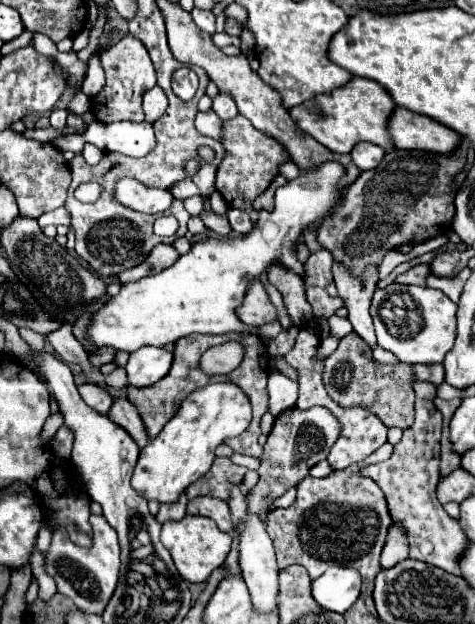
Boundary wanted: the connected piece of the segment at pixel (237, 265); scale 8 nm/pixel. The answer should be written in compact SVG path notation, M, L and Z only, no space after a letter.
M334 161L310 169L284 187L278 187L274 211L260 211L258 225L248 235L200 241L192 245L190 253L182 255L174 267L122 285L120 293L110 297L88 323L86 341L96 345L96 349L112 347L114 351L132 353L144 345L164 347L192 333L222 335L246 331L246 325L240 325L234 309L242 305L248 283L260 279L274 261L304 277L304 265L296 259L298 235L330 215L330 207L342 197L336 187L342 175L344 167Z

